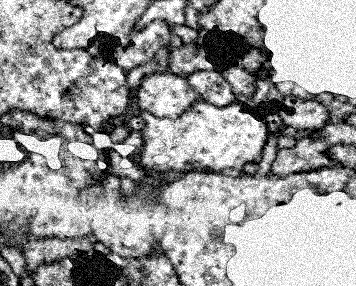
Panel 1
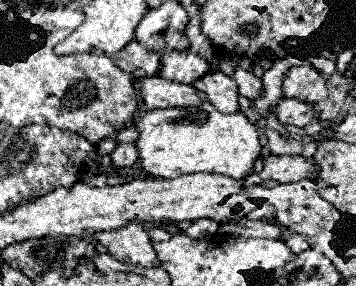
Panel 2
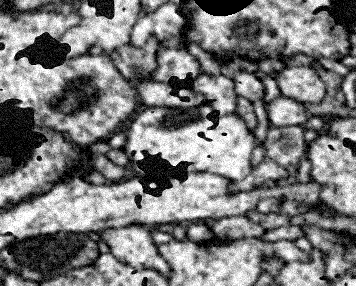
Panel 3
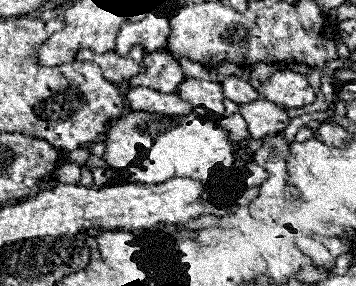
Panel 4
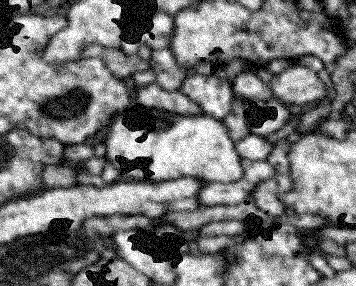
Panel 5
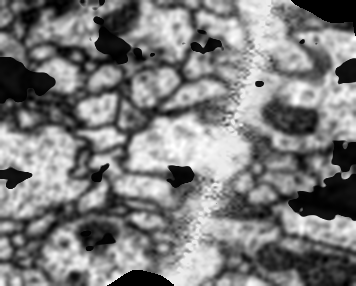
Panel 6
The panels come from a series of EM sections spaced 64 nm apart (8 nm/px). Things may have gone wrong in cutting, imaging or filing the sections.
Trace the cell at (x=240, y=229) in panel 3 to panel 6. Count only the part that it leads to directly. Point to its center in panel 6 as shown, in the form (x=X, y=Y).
(x=147, y=222)

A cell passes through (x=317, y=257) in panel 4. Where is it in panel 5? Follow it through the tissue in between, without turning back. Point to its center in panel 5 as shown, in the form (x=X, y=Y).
(x=321, y=265)

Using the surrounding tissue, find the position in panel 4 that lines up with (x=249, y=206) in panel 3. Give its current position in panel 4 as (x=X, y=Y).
(x=239, y=212)

